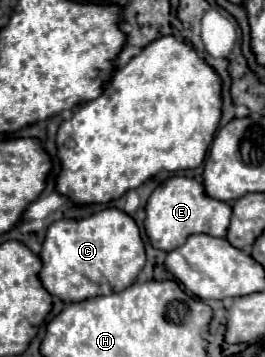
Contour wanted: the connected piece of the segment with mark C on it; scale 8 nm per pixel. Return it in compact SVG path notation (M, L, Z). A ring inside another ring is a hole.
M110 207L80 221L62 219L52 223L42 243L40 259L42 271L38 279L44 289L64 303L76 303L130 287L144 267L146 253L134 219Z

